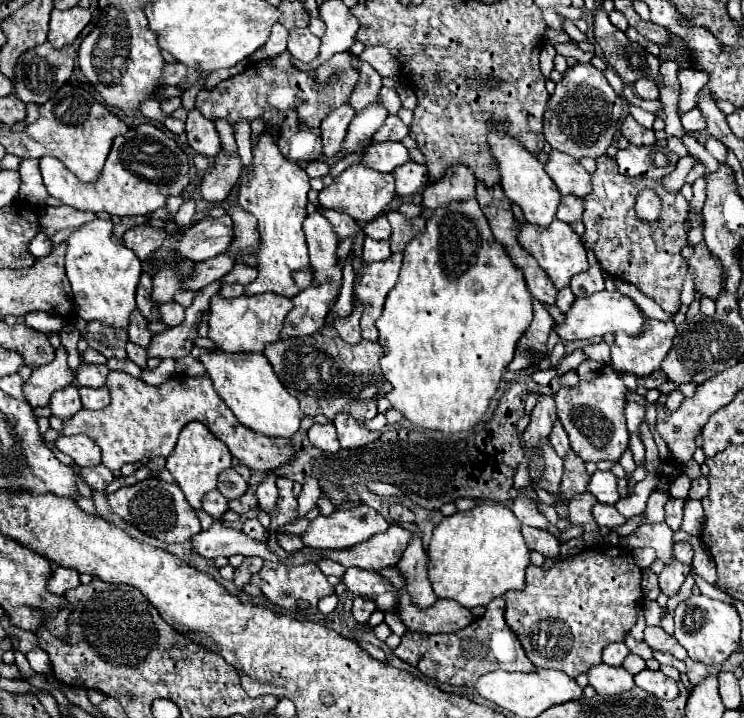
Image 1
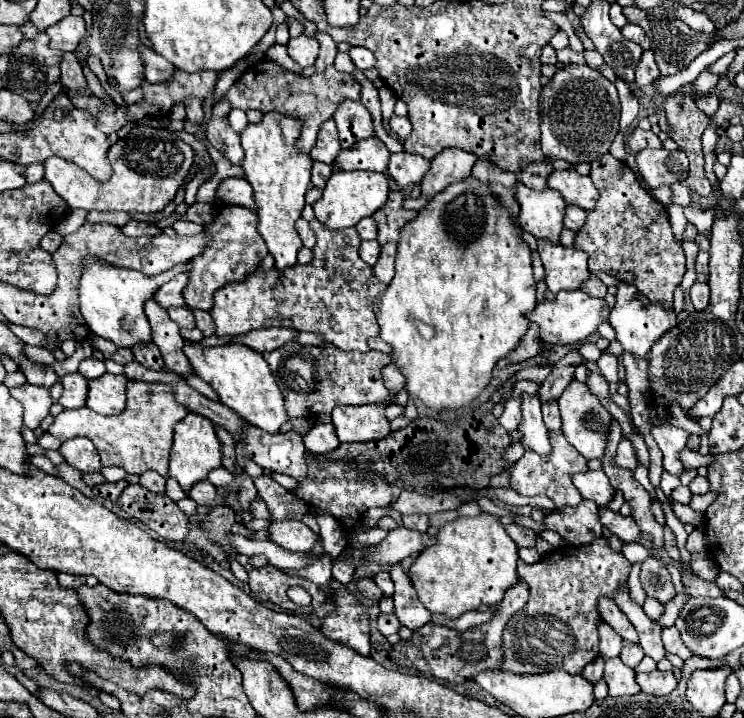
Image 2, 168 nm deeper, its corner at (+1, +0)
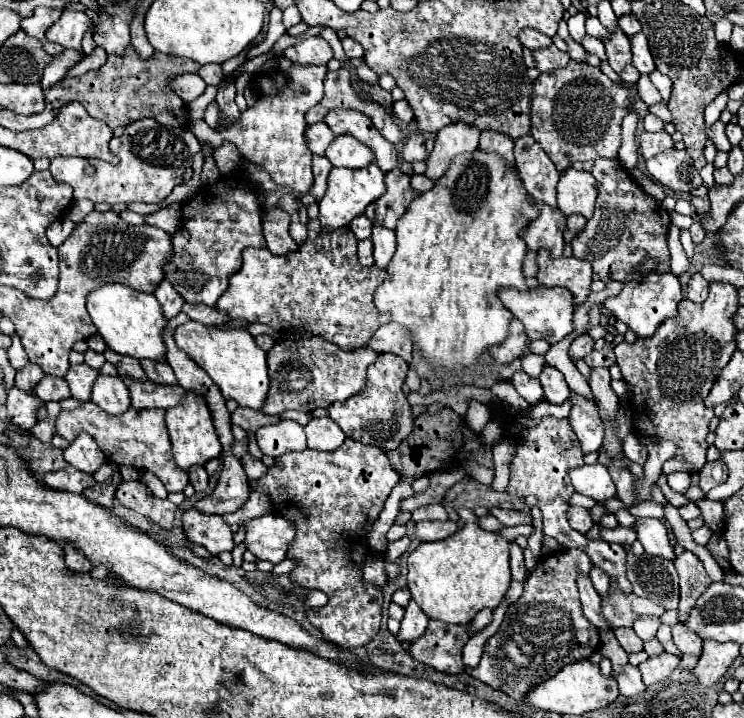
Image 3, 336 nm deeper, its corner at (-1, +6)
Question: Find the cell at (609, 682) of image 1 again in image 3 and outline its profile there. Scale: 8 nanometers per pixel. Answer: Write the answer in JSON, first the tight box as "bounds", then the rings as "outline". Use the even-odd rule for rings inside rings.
{"bounds":[616,665,646,695],"outline":[[[626,665],[626,669],[622,671],[622,675],[616,677],[616,681],[618,681],[622,695],[638,695],[646,689],[646,685],[642,683],[638,667],[632,667],[632,665]]]}

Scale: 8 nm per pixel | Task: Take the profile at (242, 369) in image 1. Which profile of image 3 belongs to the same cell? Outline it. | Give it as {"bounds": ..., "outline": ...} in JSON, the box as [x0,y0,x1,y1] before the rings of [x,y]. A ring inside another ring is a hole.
{"bounds":[174,321,268,409],"outline":[[[186,321],[174,331],[176,345],[202,367],[210,379],[220,387],[224,399],[238,401],[240,407],[260,409],[268,395],[268,367],[266,353],[254,343],[254,337],[246,329],[202,325],[198,321]]]}

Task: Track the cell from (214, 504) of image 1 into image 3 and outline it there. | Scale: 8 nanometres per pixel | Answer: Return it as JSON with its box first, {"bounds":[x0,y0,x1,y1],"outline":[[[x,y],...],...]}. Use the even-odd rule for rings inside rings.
{"bounds":[188,465,208,491],"outline":[[[194,465],[194,469],[190,469],[188,475],[190,475],[190,483],[194,485],[196,491],[204,491],[208,487],[208,473],[204,471],[204,467]]]}

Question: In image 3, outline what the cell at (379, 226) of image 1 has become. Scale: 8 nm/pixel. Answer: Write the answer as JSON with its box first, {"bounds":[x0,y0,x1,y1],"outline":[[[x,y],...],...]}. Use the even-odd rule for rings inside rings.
{"bounds":[350,215,372,239],"outline":[[[360,215],[360,217],[356,217],[350,223],[350,229],[354,231],[356,239],[368,239],[370,237],[370,231],[372,231],[372,221],[366,215]]]}

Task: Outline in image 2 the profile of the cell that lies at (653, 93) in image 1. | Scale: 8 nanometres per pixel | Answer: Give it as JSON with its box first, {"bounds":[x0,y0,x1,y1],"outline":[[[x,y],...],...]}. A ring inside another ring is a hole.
{"bounds":[634,51,660,89],"outline":[[[644,51],[642,61],[636,67],[636,79],[634,79],[636,87],[638,89],[644,89],[650,83],[654,83],[658,77],[660,77],[660,73],[658,73],[658,67],[656,67],[656,61],[654,61],[652,51]]]}

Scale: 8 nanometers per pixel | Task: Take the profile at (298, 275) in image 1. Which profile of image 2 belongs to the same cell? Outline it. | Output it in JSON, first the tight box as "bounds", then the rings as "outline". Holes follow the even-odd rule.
{"bounds":[210,219,386,351],"outline":[[[318,219],[310,221],[310,227],[316,231],[318,243],[314,247],[314,261],[308,265],[296,263],[294,267],[286,269],[284,273],[278,271],[256,271],[248,275],[242,283],[230,283],[228,287],[222,287],[214,295],[214,307],[210,309],[210,315],[216,323],[216,335],[240,335],[262,327],[281,326],[300,329],[300,331],[312,331],[322,333],[328,343],[334,343],[342,351],[368,351],[368,337],[378,335],[378,323],[374,315],[374,301],[386,291],[386,285],[382,285],[374,273],[372,267],[366,265],[360,255],[360,235],[356,235],[356,229],[326,229]]]}

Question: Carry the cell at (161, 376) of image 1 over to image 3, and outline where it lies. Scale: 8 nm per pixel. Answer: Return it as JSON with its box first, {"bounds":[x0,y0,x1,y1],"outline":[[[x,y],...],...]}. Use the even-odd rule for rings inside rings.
{"bounds":[92,375,130,415],"outline":[[[100,375],[92,389],[92,403],[96,403],[108,415],[120,415],[130,409],[130,393],[120,377]]]}

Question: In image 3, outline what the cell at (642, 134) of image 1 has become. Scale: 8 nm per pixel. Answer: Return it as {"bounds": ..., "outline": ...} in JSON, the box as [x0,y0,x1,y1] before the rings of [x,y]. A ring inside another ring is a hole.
{"bounds":[640,131,674,159],"outline":[[[666,131],[640,135],[640,153],[644,155],[644,159],[650,159],[650,157],[654,157],[654,155],[658,155],[670,147],[674,147],[674,141]]]}

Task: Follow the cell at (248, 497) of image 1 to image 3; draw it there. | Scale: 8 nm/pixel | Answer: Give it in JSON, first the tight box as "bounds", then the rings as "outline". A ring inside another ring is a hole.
{"bounds":[182,509,234,555],"outline":[[[188,509],[182,515],[182,531],[188,537],[188,541],[210,549],[212,555],[234,549],[232,531],[222,517],[214,517],[214,515],[206,517],[196,509]]]}

